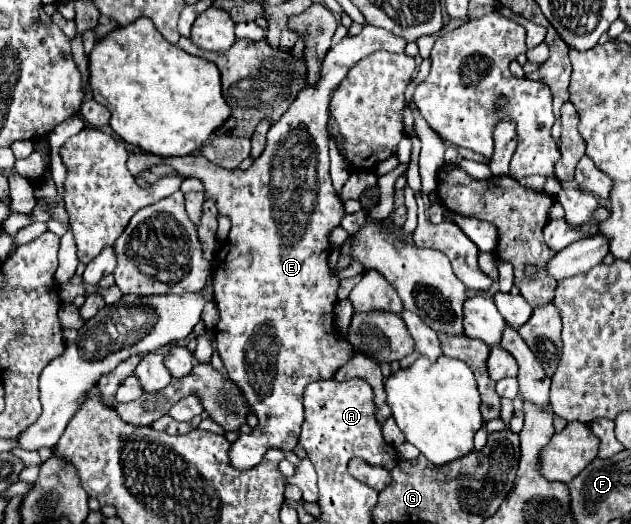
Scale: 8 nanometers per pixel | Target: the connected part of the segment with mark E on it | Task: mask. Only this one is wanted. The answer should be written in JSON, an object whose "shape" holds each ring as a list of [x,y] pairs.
{"shape":[[[364,26],[358,36],[344,36],[332,50],[328,50],[322,62],[320,82],[312,88],[306,86],[288,112],[272,124],[268,130],[268,142],[262,156],[248,170],[224,170],[204,156],[184,156],[184,158],[156,158],[152,154],[132,154],[128,158],[128,170],[138,176],[154,164],[168,164],[178,174],[196,176],[206,186],[206,198],[214,198],[220,214],[232,220],[228,242],[224,242],[212,260],[212,286],[214,302],[220,312],[220,322],[216,326],[216,350],[228,370],[228,376],[240,386],[248,404],[254,408],[260,424],[250,436],[240,436],[232,442],[230,464],[240,470],[248,470],[262,462],[262,456],[270,446],[294,450],[300,438],[300,426],[304,422],[302,392],[306,384],[316,380],[332,378],[336,368],[344,366],[352,358],[352,346],[334,328],[334,306],[338,302],[338,278],[330,274],[328,254],[330,254],[330,232],[340,226],[344,216],[344,206],[336,196],[330,180],[330,158],[328,158],[328,102],[330,90],[344,80],[348,70],[364,56],[386,50],[404,52],[406,40],[384,32],[376,26]]]}

